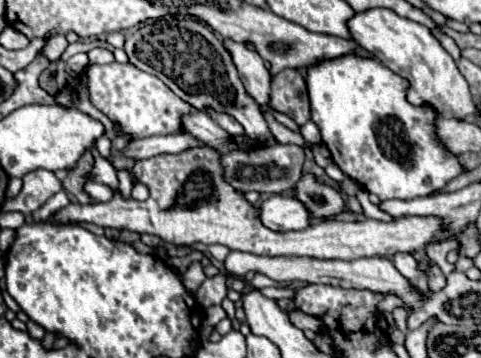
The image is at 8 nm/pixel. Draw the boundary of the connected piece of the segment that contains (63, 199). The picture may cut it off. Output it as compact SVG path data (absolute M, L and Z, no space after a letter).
M60 190L58 194L54 194L42 208L38 208L34 214L32 214L32 218L34 220L44 220L44 218L50 218L56 210L60 210L60 208L64 208L66 204L70 202L70 198L68 198L68 194L66 194L66 190Z

